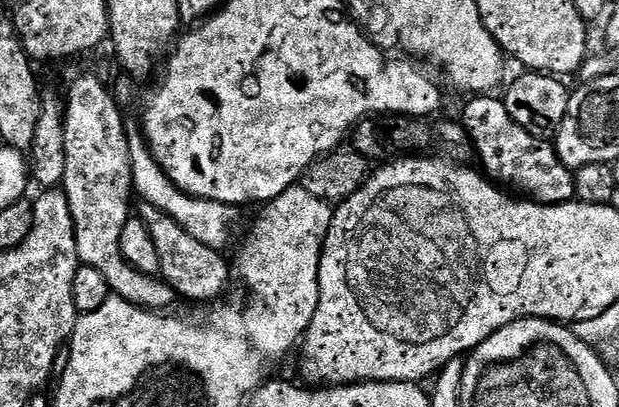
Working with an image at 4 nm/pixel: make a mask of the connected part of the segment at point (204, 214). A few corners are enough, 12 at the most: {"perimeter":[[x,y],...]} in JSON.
{"perimeter":[[125,124],[133,189],[144,202],[220,248],[228,203],[197,199],[165,176],[142,128]]}

